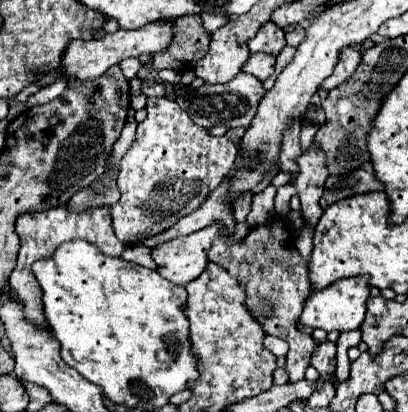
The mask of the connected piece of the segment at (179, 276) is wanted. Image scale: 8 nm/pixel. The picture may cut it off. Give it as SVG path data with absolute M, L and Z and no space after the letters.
M209 225L187 237L175 237L153 249L153 259L161 277L175 285L187 285L197 279L205 265L209 263L207 251L213 247L213 241L223 233L225 225Z

